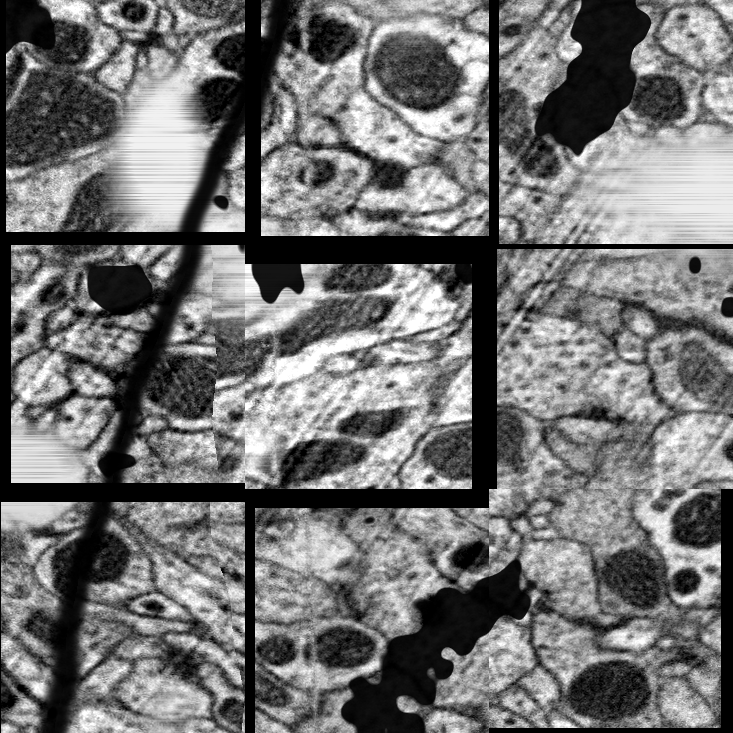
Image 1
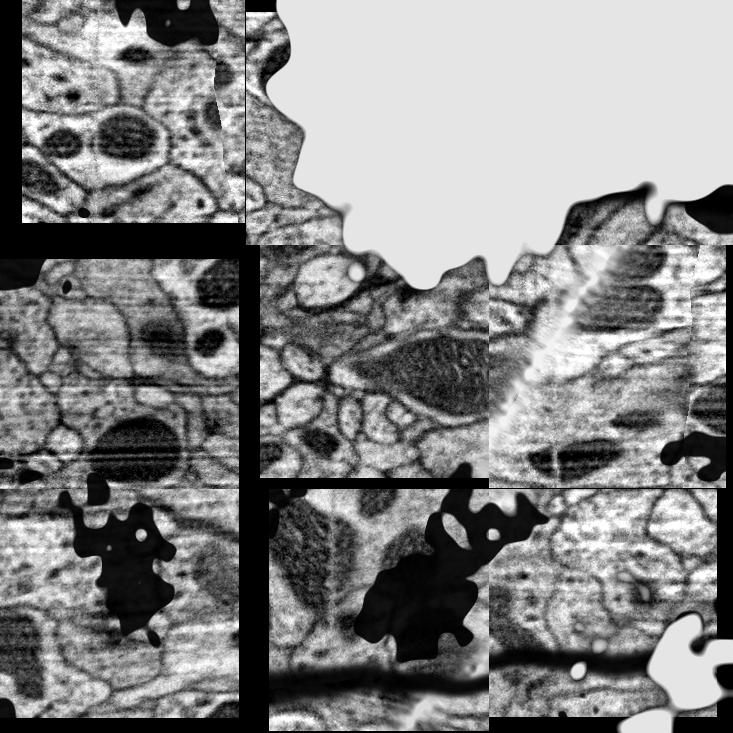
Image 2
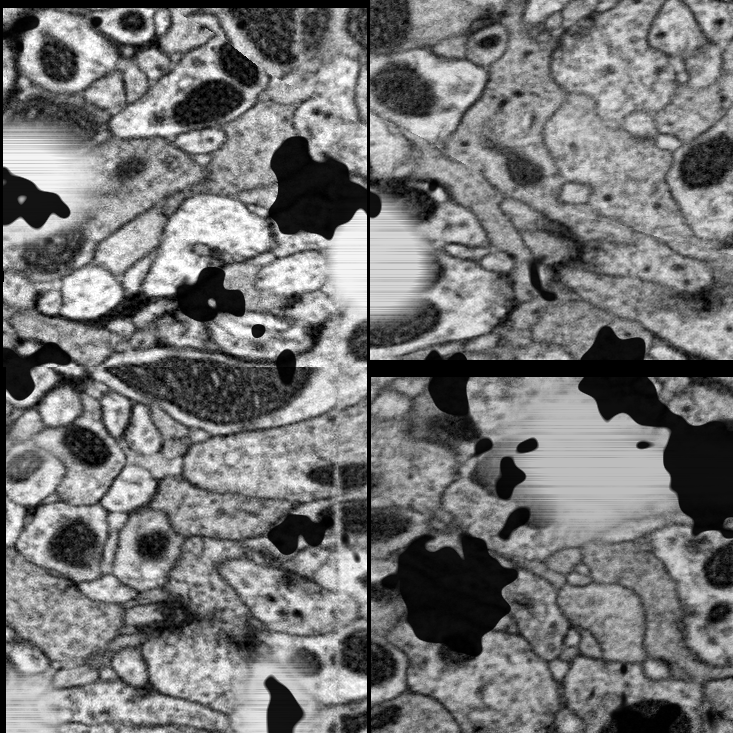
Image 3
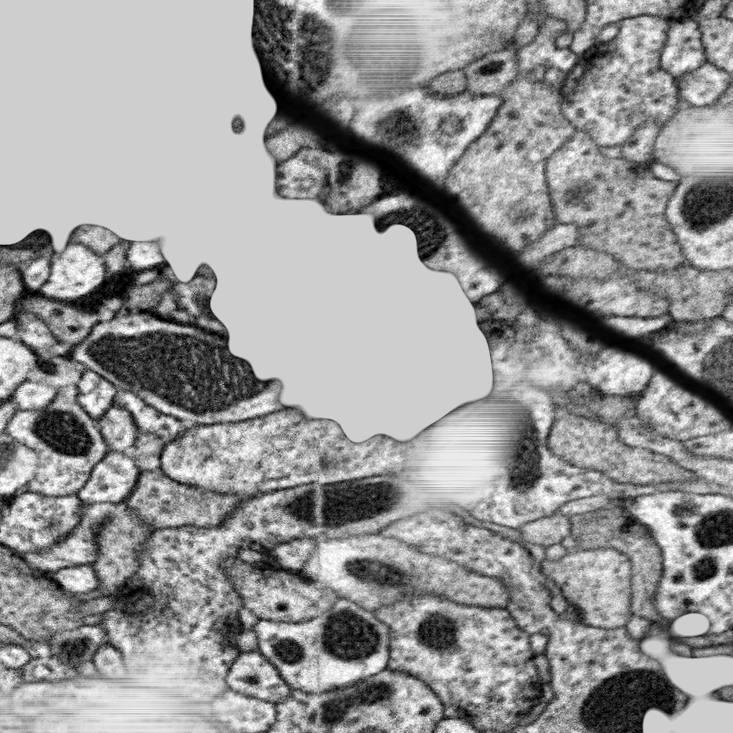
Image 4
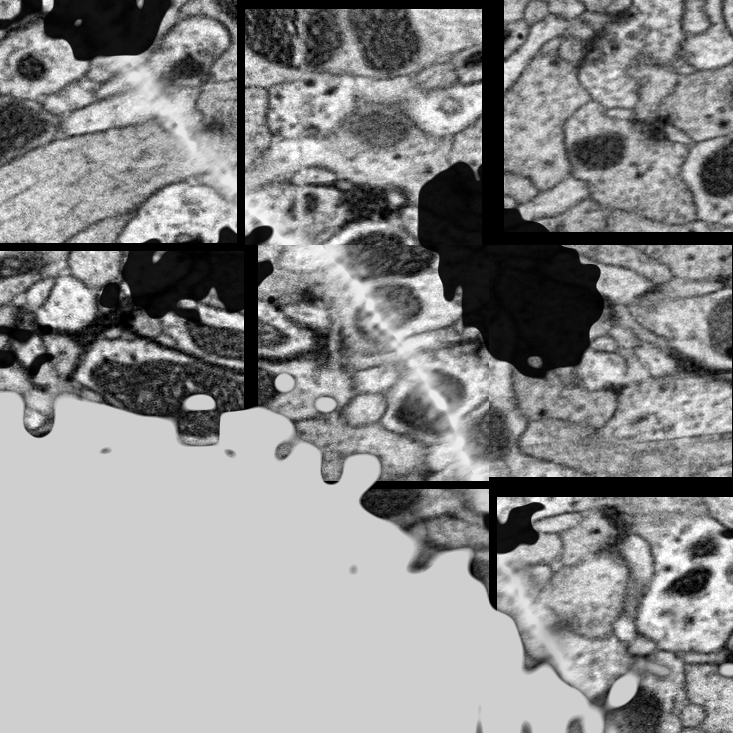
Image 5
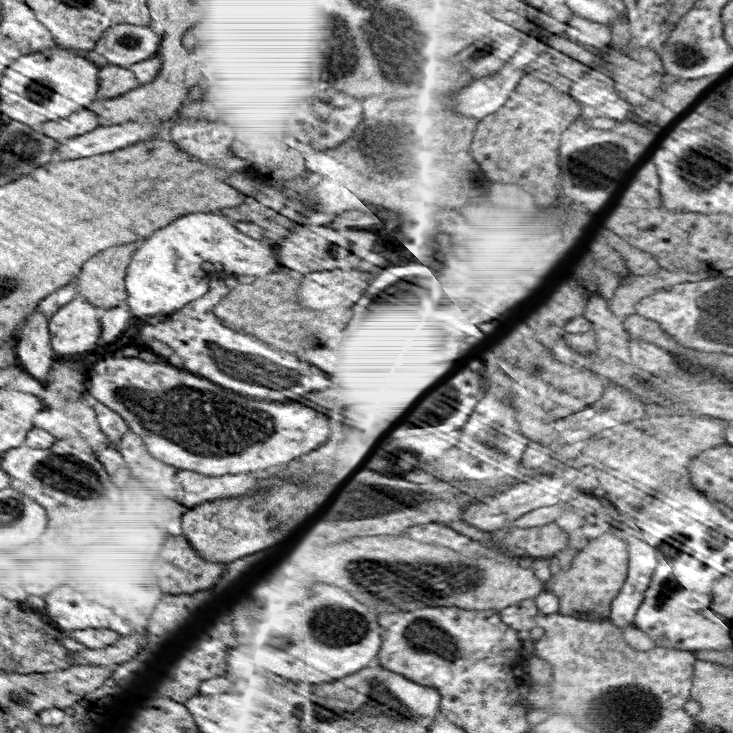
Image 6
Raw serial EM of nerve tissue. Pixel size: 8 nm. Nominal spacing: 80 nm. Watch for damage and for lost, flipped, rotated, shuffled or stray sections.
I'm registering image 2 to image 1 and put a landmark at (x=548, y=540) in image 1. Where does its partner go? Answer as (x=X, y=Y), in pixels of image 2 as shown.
(x=79, y=300)

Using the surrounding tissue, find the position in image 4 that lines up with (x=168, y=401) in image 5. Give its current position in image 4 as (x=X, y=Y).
(x=168, y=377)

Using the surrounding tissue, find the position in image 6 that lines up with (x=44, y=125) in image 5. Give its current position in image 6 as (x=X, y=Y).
(x=57, y=144)

